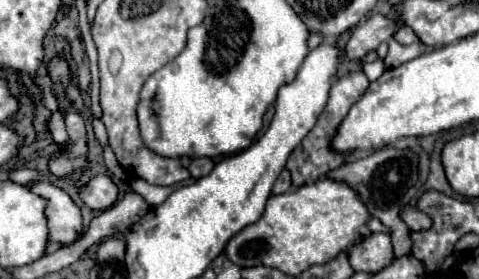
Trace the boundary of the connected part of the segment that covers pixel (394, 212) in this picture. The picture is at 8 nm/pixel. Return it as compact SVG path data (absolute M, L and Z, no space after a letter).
M380 149L364 159L346 163L326 175L336 181L346 181L352 189L356 189L360 193L362 201L366 203L368 211L372 213L372 217L380 219L384 225L388 225L392 229L392 245L394 245L396 257L408 255L412 249L410 231L408 231L406 223L400 219L400 209L404 207L404 203L402 203L404 193L418 181L418 165L420 165L420 157L412 149Z

